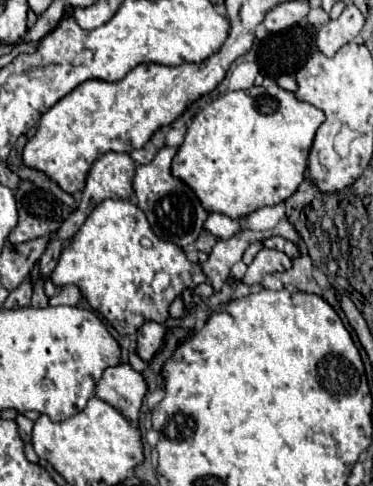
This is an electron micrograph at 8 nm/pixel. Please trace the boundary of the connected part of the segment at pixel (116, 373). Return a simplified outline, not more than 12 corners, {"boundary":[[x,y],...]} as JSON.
{"boundary":[[129,363],[107,367],[95,397],[131,423],[147,385]]}

